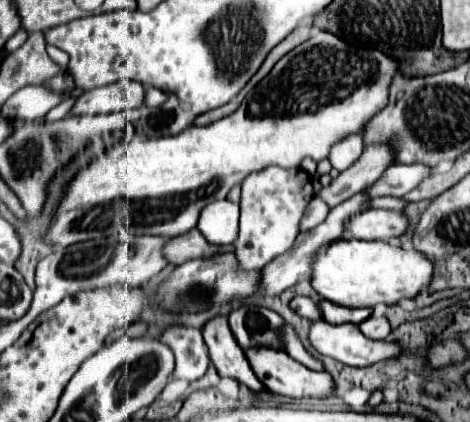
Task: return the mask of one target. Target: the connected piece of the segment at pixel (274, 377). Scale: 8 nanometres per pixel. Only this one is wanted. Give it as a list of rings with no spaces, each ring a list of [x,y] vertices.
[[[252,349],[252,353],[246,353],[246,359],[256,373],[256,377],[262,381],[262,385],[274,393],[288,395],[288,397],[330,397],[334,393],[332,377],[324,371],[312,371],[304,367],[302,363],[294,361],[286,353],[276,353],[276,349]]]

